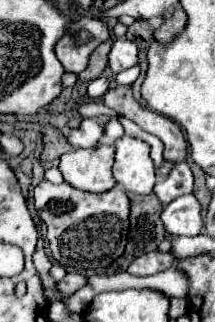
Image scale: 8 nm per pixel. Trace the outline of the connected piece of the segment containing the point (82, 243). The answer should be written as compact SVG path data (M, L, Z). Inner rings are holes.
M43 179L33 195L39 217L47 225L47 241L53 261L85 271L107 267L121 257L129 231L129 199L119 185L105 193L87 193L65 181L55 185Z

